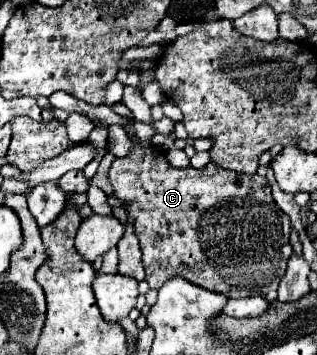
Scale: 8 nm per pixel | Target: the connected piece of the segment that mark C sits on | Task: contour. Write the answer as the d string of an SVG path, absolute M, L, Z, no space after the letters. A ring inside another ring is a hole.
M123 125L133 147L129 155L115 157L109 167L109 181L113 185L113 195L125 203L123 209L133 221L135 235L143 251L143 267L151 289L159 289L167 277L181 275L187 281L223 293L225 297L265 297L269 303L277 299L277 285L287 269L289 255L293 253L289 243L291 223L289 217L275 205L271 187L261 175L241 175L207 163L203 169L171 167L163 153L153 153L153 149L139 147L139 137L133 131L133 125ZM221 207L221 213L209 213L211 209Z

